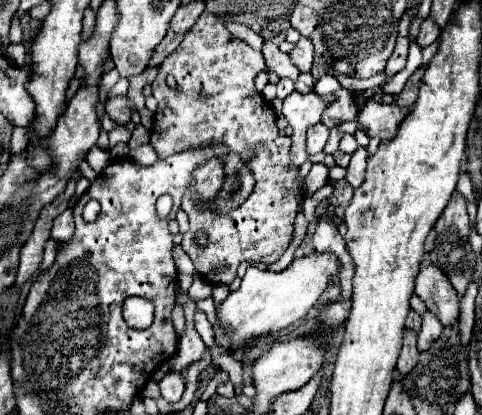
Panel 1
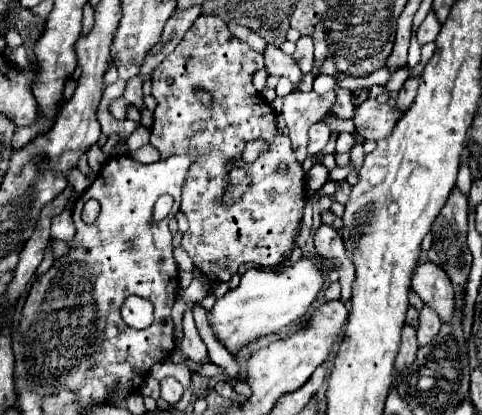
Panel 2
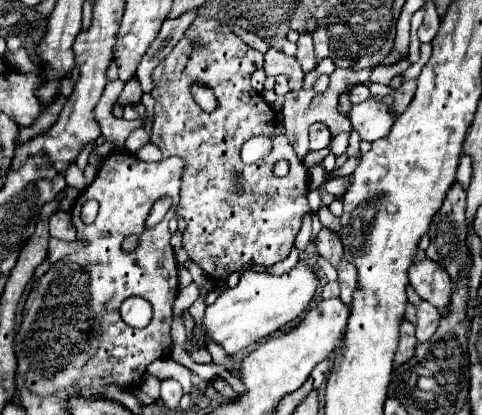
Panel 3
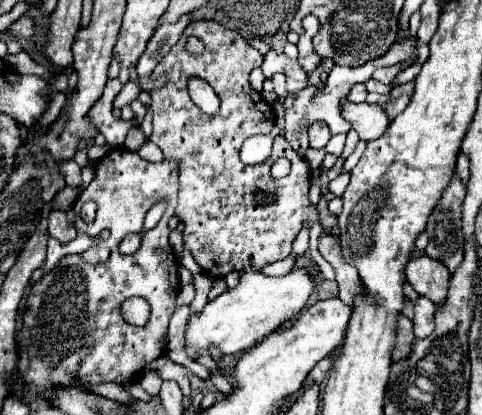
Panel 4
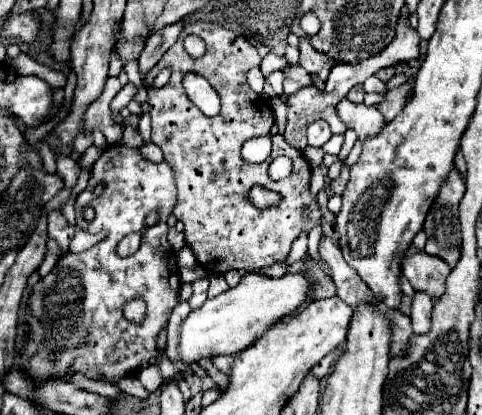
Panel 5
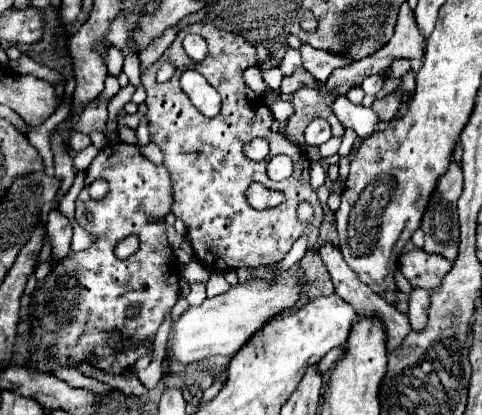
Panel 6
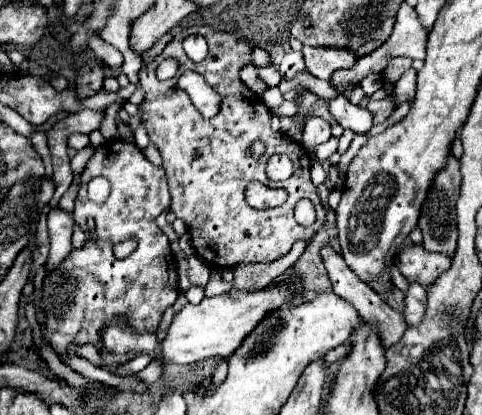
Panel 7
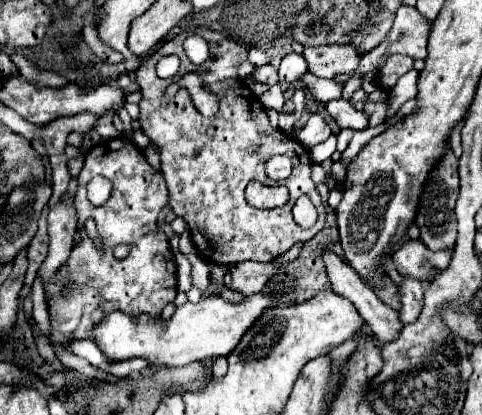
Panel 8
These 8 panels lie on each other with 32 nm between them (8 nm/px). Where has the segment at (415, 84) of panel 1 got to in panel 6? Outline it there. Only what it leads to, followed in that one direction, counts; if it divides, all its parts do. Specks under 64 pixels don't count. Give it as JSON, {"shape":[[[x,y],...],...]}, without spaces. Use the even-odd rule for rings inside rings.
{"shape":[[[400,88],[394,90],[394,92],[390,92],[390,94],[386,94],[386,98],[376,100],[372,104],[372,108],[380,114],[380,120],[386,120],[386,122],[392,120],[398,114],[400,106],[402,106],[402,90]]]}

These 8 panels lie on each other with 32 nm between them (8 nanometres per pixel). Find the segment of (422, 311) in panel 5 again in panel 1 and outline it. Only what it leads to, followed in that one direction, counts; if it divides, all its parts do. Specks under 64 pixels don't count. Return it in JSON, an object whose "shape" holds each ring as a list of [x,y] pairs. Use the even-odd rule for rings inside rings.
{"shape":[[[426,312],[426,316],[422,318],[422,330],[418,334],[418,350],[426,352],[430,344],[434,344],[440,338],[440,332],[442,324],[438,322],[438,318],[432,312]]]}

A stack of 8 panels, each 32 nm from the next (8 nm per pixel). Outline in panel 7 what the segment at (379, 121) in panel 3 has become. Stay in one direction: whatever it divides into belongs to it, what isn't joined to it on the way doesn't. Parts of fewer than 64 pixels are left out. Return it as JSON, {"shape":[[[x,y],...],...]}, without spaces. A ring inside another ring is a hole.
{"shape":[[[338,96],[336,100],[330,100],[330,112],[340,122],[342,128],[352,128],[358,134],[366,134],[372,128],[372,112],[368,108],[354,106],[346,96]]]}

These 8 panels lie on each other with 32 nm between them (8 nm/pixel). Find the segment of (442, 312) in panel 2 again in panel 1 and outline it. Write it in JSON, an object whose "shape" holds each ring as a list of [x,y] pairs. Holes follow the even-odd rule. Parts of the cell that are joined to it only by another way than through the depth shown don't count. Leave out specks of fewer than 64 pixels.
{"shape":[[[430,264],[420,268],[414,292],[422,298],[428,310],[442,322],[442,326],[458,324],[458,314],[460,314],[458,294],[452,288],[446,274],[440,272],[436,266]]]}

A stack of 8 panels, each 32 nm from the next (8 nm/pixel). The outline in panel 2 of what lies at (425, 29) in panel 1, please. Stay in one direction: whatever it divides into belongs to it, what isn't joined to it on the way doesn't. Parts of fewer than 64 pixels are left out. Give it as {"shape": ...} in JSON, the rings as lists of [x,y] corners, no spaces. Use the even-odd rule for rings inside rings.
{"shape":[[[430,12],[430,14],[426,16],[426,20],[420,24],[420,28],[418,28],[418,32],[416,32],[416,38],[418,38],[420,46],[424,46],[424,44],[428,44],[428,42],[434,42],[436,36],[438,36],[438,32],[440,32],[440,24],[438,24],[434,12]]]}

